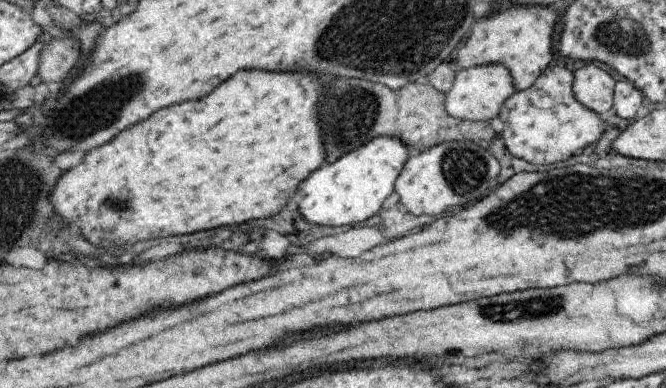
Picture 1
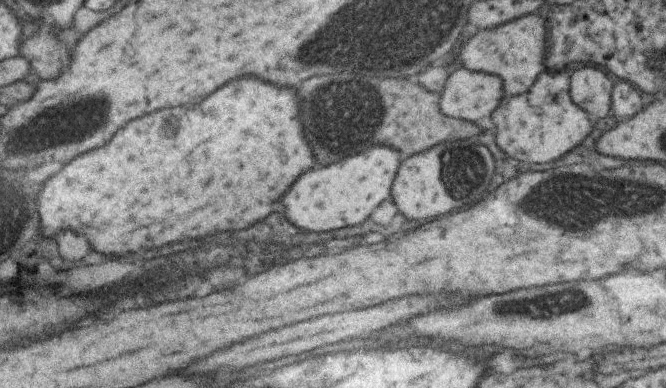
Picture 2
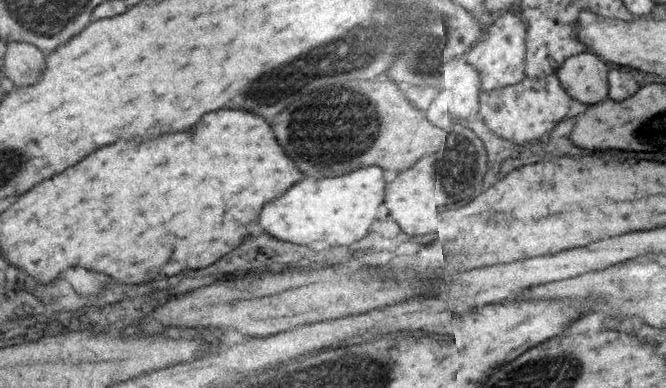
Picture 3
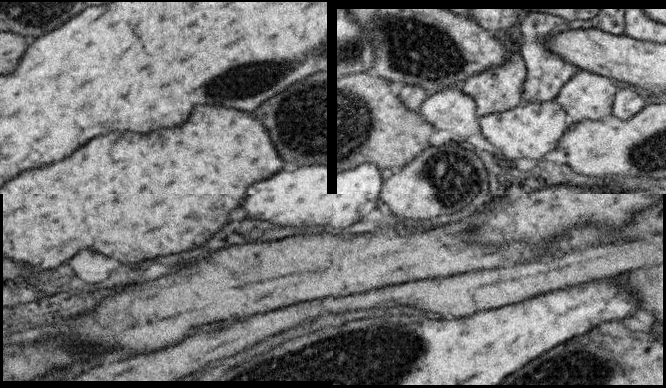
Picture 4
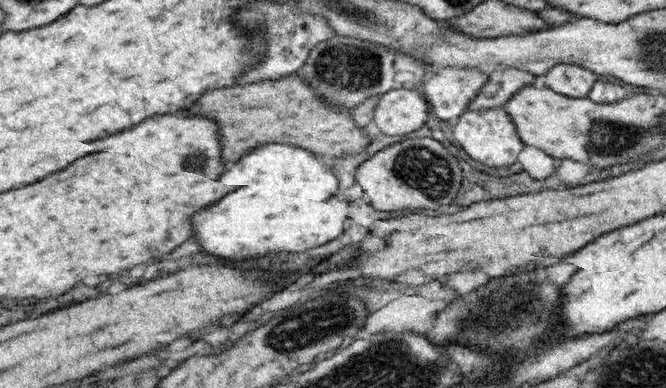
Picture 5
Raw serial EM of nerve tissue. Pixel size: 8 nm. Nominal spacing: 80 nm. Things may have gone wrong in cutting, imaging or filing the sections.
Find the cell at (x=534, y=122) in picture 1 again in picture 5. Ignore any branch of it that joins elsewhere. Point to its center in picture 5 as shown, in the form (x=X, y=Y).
(x=488, y=137)

